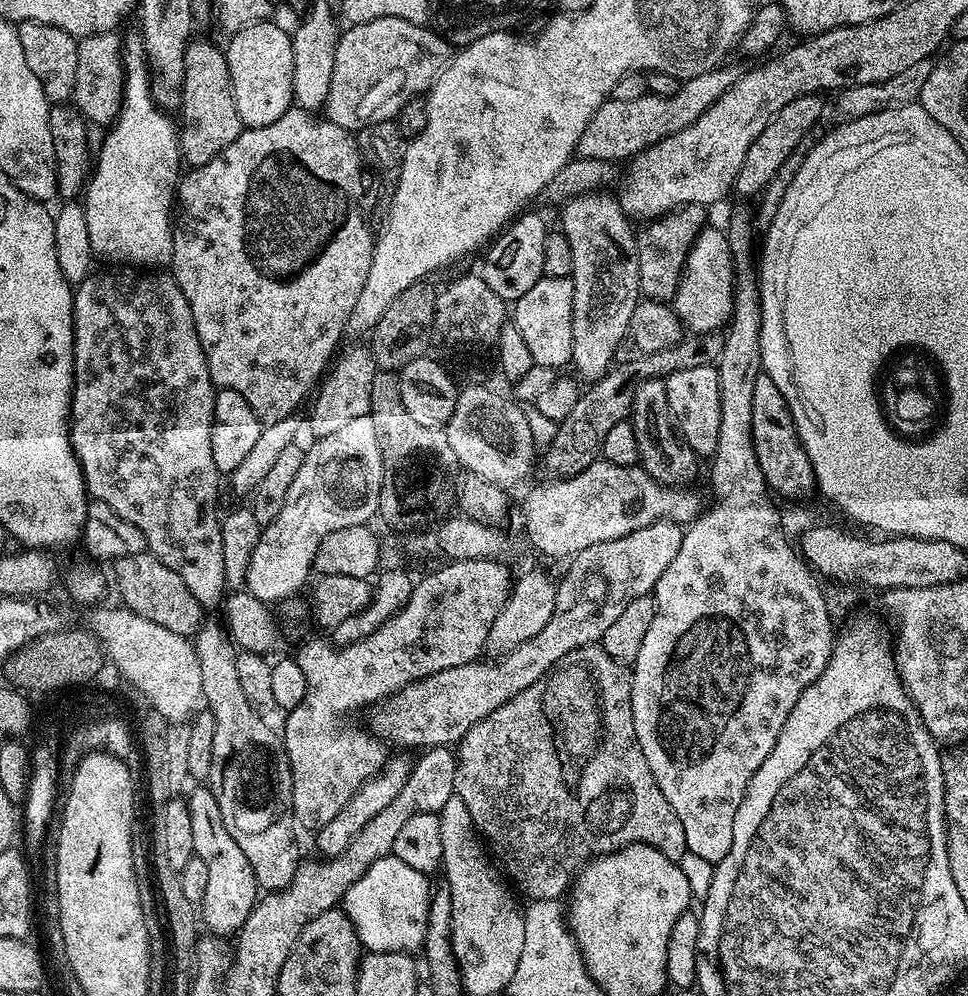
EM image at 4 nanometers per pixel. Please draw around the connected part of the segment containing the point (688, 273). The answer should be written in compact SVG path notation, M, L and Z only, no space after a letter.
M706 226L692 244L670 307L676 319L689 333L720 332L732 318L734 273L727 235L712 226Z

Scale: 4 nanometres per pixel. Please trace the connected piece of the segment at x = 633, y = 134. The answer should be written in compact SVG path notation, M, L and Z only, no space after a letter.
M731 62L718 68L712 68L706 74L691 76L681 83L676 94L669 97L658 97L645 94L629 100L609 98L590 118L586 130L582 130L582 138L578 152L583 159L596 158L613 162L631 161L639 152L645 152L662 138L670 134L678 134L678 130L686 130L690 122L702 118L730 86L742 75L741 69L736 69Z

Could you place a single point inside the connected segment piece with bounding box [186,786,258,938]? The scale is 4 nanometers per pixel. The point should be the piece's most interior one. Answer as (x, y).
(231, 892)

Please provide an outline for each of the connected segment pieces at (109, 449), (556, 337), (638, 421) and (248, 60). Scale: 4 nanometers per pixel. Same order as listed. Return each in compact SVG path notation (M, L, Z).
M108 270L112 272L93 271L86 277L81 284L75 285L74 295L72 297L72 313L74 314L74 374L72 375L72 415L70 417L70 435L72 438L72 449L80 463L80 469L84 472L84 486L88 490L89 497L92 500L101 500L106 502L114 514L118 514L118 518L122 518L126 522L130 522L136 529L144 535L144 544L147 551L162 561L166 566L170 566L170 570L174 570L174 574L178 574L178 578L182 578L182 582L186 582L186 590L190 590L190 594L194 594L194 598L200 603L201 609L208 608L219 609L222 601L226 596L226 585L224 583L224 567L222 566L222 530L220 522L221 513L216 513L216 495L220 492L220 480L222 473L218 470L218 466L214 466L214 453L210 451L210 434L212 433L212 423L214 422L214 402L216 401L216 392L210 378L210 370L206 366L206 354L202 354L202 342L198 342L198 330L194 326L194 314L190 314L190 302L186 302L186 294L182 294L182 290L178 286L176 279L171 274L153 274L148 270Z
M543 276L541 280L534 282L531 290L526 290L526 294L522 294L522 298L515 300L514 308L516 308L514 323L518 334L522 334L526 347L530 349L532 363L538 366L550 366L557 370L567 369L571 365L574 350L574 282L572 277Z
M643 380L636 387L631 414L634 438L637 439L639 467L659 484L669 486L688 486L696 476L698 457L695 450L686 442L686 438L676 426L676 420L666 398L664 380Z
M273 22L246 26L242 30L231 33L232 41L226 44L226 55L230 66L230 78L234 90L234 102L238 106L240 121L245 128L261 128L270 126L270 122L278 122L286 110L293 107L292 87L294 86L294 50L291 35L283 32Z

